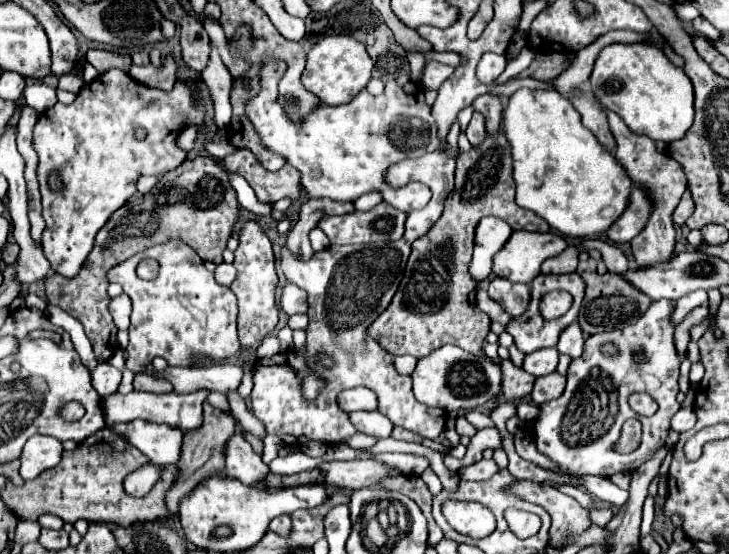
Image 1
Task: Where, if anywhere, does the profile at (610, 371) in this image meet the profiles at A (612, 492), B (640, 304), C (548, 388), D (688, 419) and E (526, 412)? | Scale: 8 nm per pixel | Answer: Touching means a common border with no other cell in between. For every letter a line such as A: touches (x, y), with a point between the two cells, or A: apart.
A: touches (593, 475)
B: touches (623, 325)
C: touches (558, 396)
D: touches (672, 416)
E: touches (536, 416)

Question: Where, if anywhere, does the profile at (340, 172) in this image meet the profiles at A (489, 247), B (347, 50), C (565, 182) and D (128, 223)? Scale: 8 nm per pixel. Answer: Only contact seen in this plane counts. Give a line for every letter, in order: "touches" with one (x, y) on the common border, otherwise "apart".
A: apart
B: touches (343, 103)
C: apart
D: touches (297, 172)

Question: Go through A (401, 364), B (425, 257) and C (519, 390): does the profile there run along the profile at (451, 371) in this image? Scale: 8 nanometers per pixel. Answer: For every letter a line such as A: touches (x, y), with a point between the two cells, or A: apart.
A: touches (415, 366)
B: touches (454, 345)
C: touches (501, 378)

